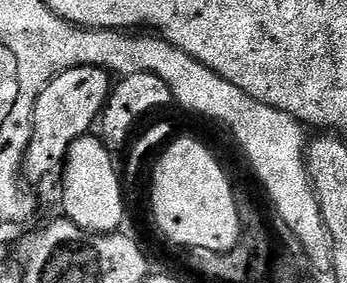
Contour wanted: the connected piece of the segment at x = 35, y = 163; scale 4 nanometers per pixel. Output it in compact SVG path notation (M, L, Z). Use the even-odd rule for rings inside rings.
M74 67L61 73L37 97L31 118L31 136L23 158L22 178L39 183L46 175L60 170L67 161L69 145L92 130L91 122L102 116L111 95L113 79L102 67Z

